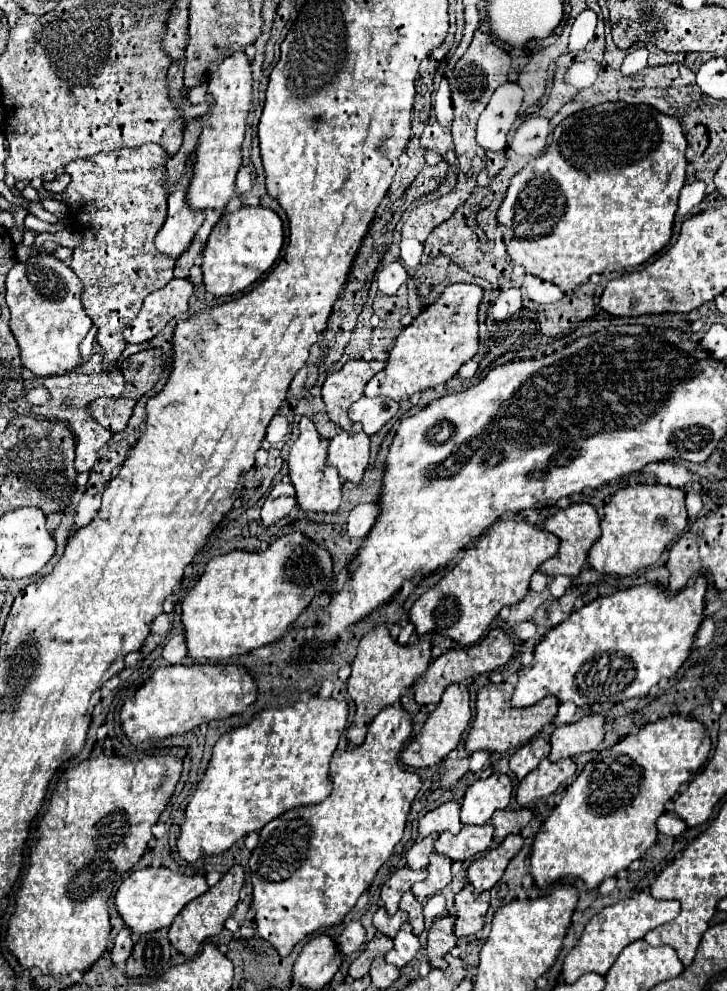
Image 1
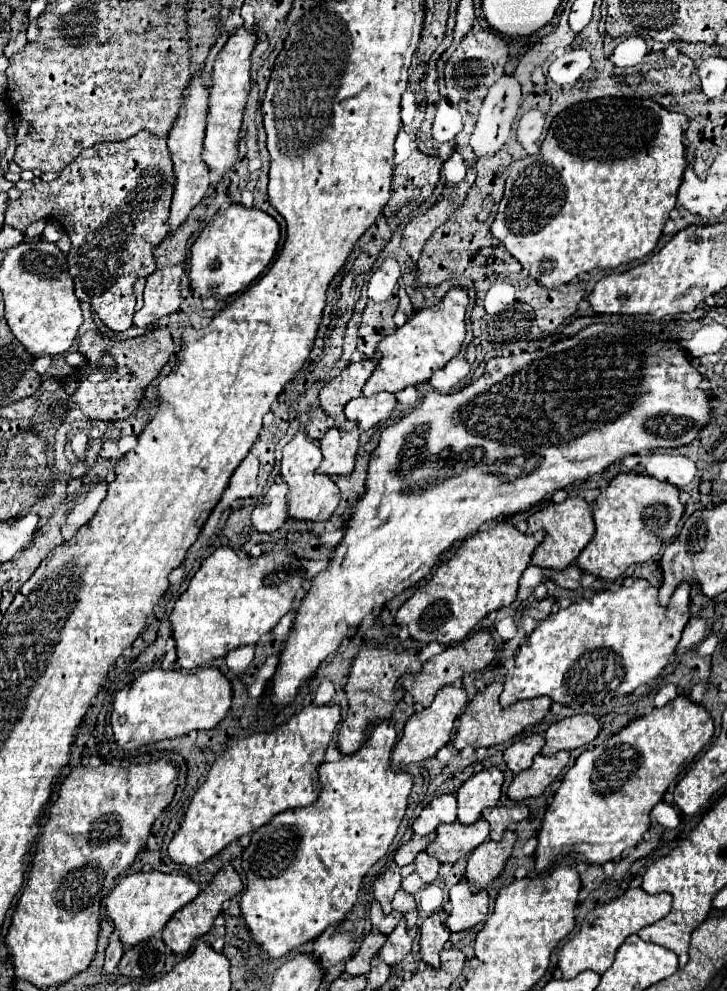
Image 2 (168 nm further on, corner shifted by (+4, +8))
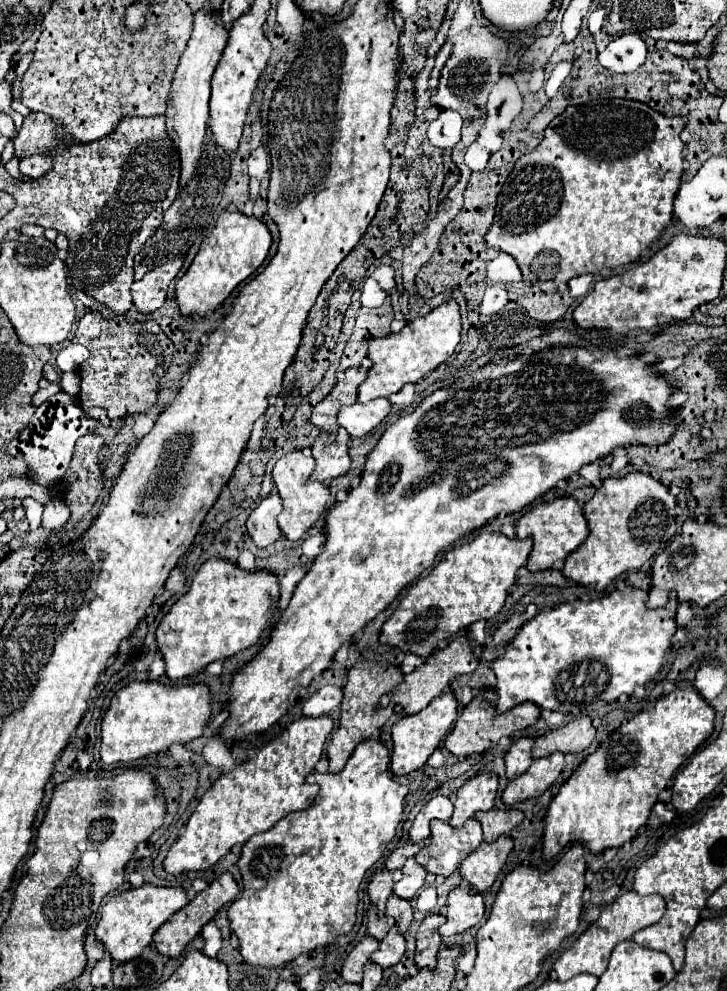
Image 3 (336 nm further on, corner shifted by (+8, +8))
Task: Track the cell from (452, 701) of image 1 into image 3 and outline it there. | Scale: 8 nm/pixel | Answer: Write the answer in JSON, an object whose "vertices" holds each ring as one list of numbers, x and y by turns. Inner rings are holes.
{"vertices":[[443,693,439,699,433,699,423,711,403,717,399,719,393,729,393,753,391,753,391,771,395,775,407,775,419,767,425,765,425,761,429,759,429,755,439,747,439,743,445,739,445,735,449,733,451,725,457,719,457,701,453,697,453,693]]}

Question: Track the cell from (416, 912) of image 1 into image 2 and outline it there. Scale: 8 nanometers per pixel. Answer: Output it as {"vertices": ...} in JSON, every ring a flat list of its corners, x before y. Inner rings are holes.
{"vertices":[[399,889,399,893,395,893,395,897,393,897,393,909,403,913,409,929,415,927,415,923,417,923,417,905,415,905,413,895,409,895,407,891]]}

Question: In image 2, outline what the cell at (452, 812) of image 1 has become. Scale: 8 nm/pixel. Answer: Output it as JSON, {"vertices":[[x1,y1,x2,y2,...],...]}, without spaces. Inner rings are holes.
{"vertices":[[439,795,433,799,421,815,413,823,413,831,417,835,427,835,437,829,441,823,453,823,457,821,457,801,453,795]]}

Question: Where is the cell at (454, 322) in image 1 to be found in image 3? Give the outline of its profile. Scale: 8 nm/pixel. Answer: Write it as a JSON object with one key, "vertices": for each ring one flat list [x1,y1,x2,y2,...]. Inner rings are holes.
{"vertices":[[451,299,443,303,441,307,433,309,425,317,419,317,411,323,407,323,399,333,391,333,383,339,375,339,369,343,369,359,373,361,373,367,369,369,367,379,359,385,359,403,367,403,377,397,389,397,403,389,407,383,421,381,427,373,437,369,441,363,445,363,457,343,461,333,461,317,459,317,459,305]]}

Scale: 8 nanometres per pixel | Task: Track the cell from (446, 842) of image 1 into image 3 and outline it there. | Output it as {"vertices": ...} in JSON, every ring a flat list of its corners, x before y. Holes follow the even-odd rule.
{"vertices":[[469,819,461,829,443,821,431,821,431,843,415,855,415,861,433,875,449,877,481,843,483,833,475,819]]}

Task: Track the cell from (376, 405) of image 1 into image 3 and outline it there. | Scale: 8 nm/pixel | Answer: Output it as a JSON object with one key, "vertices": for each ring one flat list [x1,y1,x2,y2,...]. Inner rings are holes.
{"vertices":[[375,399,365,405,355,403,355,405,349,405,347,409,341,409,337,421,343,429,347,429,351,437,363,437,389,415,389,409,391,409,391,403,387,399]]}

